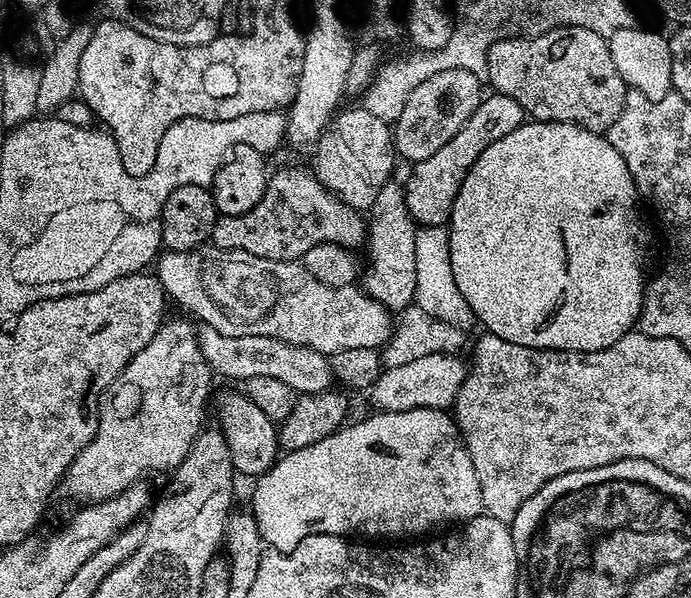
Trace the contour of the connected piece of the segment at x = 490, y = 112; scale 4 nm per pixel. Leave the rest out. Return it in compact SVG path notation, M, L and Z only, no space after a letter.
M499 94L485 95L480 101L478 110L470 114L466 126L446 142L446 146L434 150L430 158L415 161L411 165L412 173L404 184L404 197L406 206L410 210L412 219L417 225L426 228L438 228L448 223L452 214L454 198L474 162L478 162L478 154L490 146L490 142L498 142L498 138L506 138L510 130L518 130L520 124L525 123L526 113L514 102L514 98L506 98Z

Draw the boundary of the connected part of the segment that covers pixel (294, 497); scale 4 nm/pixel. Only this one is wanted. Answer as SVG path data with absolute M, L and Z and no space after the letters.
M415 408L401 412L377 411L375 415L357 424L349 423L340 427L333 436L327 436L322 442L314 442L314 446L284 452L255 481L250 511L258 522L260 539L268 548L289 552L298 546L298 542L318 534L345 538L389 536L392 539L389 541L396 542L401 538L423 537L431 533L428 531L435 524L456 526L484 512L474 462L470 462L460 429L447 411Z

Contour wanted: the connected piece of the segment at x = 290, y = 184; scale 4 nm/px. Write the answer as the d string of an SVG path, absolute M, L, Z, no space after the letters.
M280 168L268 177L268 185L254 210L241 216L217 215L210 237L215 247L225 252L245 252L264 256L267 260L299 261L306 250L319 244L336 244L339 248L356 250L366 240L366 220L357 209L325 188L315 171L304 168Z

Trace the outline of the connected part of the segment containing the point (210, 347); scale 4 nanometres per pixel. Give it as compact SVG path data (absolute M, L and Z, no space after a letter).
M200 324L197 329L194 335L200 353L204 355L205 365L228 380L246 382L250 378L278 378L278 382L286 382L293 393L305 396L326 392L333 387L332 366L325 353L265 336L218 334L218 330L214 330L214 326L209 324Z

